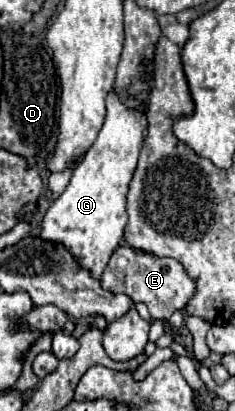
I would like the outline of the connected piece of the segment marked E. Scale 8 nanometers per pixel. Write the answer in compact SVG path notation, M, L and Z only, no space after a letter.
M129 246L117 248L101 276L101 286L113 294L127 294L133 302L149 308L153 320L169 320L173 312L183 310L197 292L197 282L189 278L185 268L173 258L159 258L153 254L137 252Z

